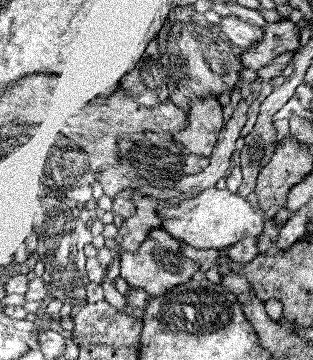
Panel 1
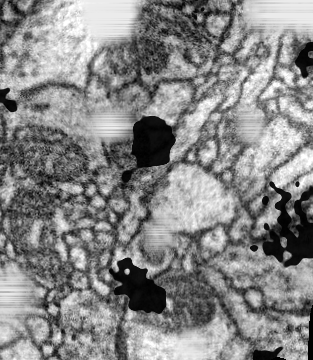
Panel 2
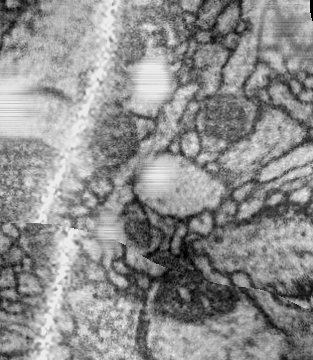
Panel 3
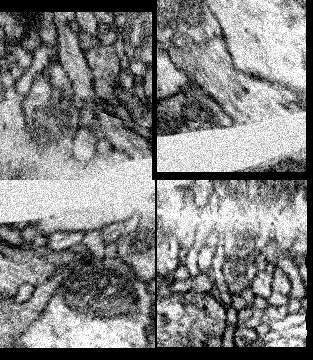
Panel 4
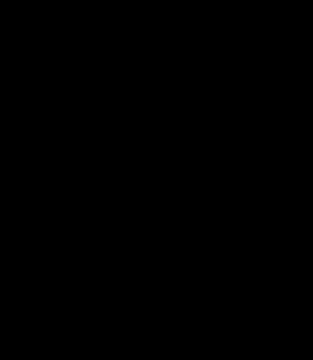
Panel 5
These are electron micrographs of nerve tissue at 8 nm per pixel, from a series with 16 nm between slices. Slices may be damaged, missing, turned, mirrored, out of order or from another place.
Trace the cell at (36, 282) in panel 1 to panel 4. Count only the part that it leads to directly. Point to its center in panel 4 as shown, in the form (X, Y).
(262, 285)

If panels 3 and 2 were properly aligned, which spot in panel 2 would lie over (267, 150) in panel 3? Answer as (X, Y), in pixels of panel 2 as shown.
(274, 152)

